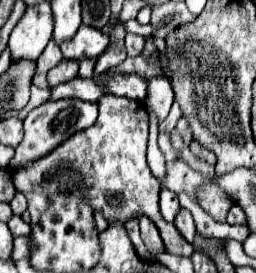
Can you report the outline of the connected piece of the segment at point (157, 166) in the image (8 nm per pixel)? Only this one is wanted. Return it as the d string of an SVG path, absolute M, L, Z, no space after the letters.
M149 114L149 154L147 154L147 160L149 160L149 166L151 166L151 172L155 174L155 178L159 178L161 174L165 174L165 168L163 168L163 154L157 146L157 120Z

